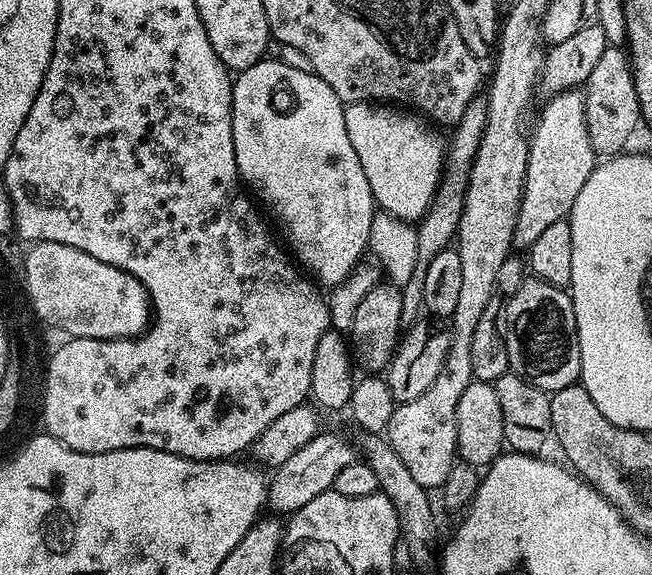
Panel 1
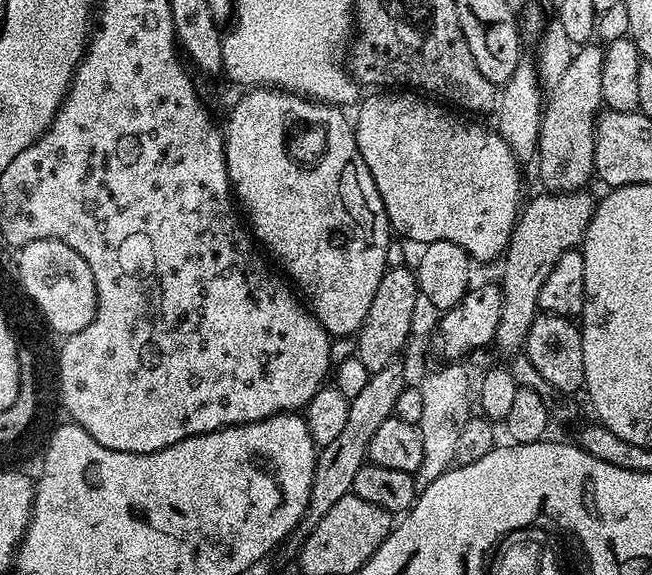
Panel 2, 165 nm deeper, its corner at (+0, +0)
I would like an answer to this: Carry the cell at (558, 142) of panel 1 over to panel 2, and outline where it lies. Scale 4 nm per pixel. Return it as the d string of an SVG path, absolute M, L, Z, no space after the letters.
M589 42L579 47L572 55L570 66L558 82L551 87L549 98L547 95L540 119L539 150L537 152L536 167L547 191L575 192L583 189L588 180L592 180L595 168L594 134L596 133L596 118L603 107L602 100L602 62L604 48L596 42Z

